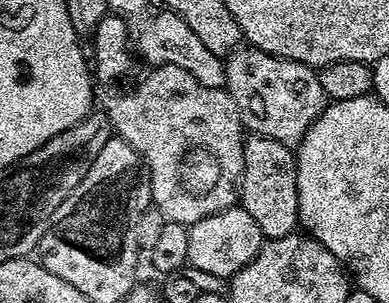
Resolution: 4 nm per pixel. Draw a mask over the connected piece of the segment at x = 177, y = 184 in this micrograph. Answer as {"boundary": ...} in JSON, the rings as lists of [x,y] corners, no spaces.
{"boundary":[[[164,65],[151,68],[149,75],[133,89],[129,95],[120,95],[112,104],[106,108],[109,123],[112,124],[113,132],[119,138],[125,139],[126,142],[135,149],[136,152],[144,159],[144,166],[148,169],[148,175],[151,177],[151,193],[153,206],[157,207],[163,213],[164,218],[171,223],[182,223],[184,226],[191,226],[197,223],[202,217],[212,216],[216,212],[220,212],[224,208],[231,207],[237,200],[237,191],[239,188],[241,173],[244,171],[244,143],[246,135],[244,126],[241,121],[238,107],[234,103],[234,99],[230,97],[225,88],[210,87],[202,85],[192,73],[186,72],[176,65]]]}

